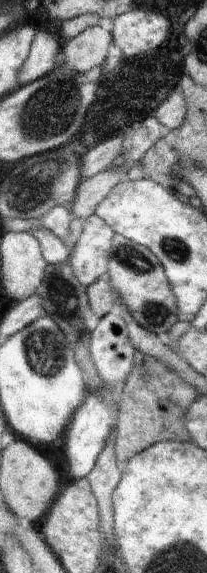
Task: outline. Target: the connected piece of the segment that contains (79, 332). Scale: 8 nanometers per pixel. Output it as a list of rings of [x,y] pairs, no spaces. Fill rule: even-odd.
[[[67,263],[48,265],[43,281],[34,295],[41,298],[43,309],[47,312],[48,317],[55,322],[59,330],[63,332],[67,342],[71,344],[74,354],[75,344],[81,338],[85,338],[87,346],[91,345],[91,332],[97,328],[101,319],[93,314],[89,306],[87,287],[81,286]]]

